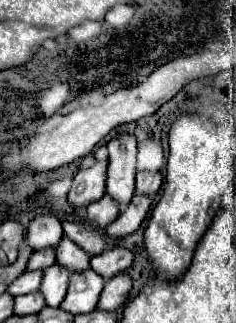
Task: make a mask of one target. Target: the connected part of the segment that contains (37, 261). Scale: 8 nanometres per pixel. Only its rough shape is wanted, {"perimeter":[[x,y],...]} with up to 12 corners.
{"perimeter":[[54,249],[32,253],[28,271],[44,271],[56,263]]}

